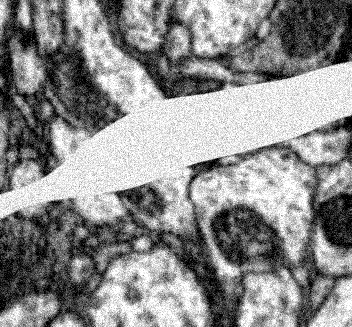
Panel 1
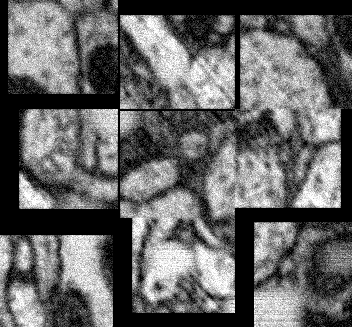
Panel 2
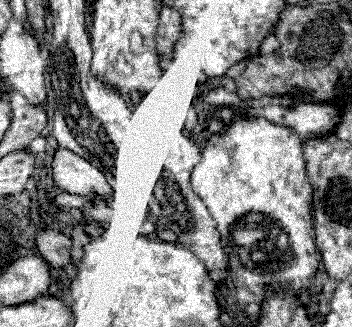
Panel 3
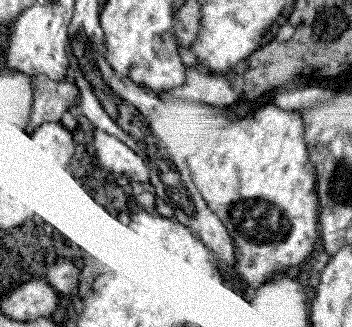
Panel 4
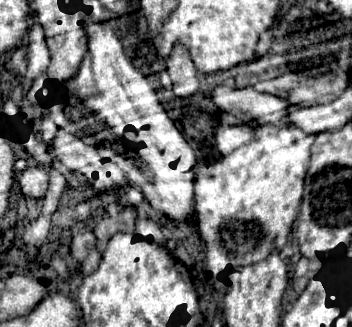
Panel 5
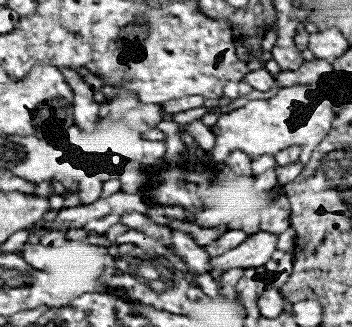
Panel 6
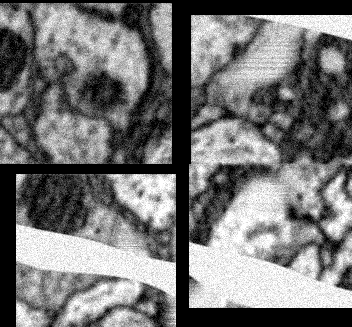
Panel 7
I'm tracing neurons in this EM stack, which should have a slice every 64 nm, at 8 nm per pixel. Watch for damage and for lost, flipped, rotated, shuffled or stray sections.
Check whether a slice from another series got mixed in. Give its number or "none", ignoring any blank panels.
6

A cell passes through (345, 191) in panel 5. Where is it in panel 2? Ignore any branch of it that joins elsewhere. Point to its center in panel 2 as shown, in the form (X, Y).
(111, 73)

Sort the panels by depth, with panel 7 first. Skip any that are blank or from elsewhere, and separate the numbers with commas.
7, 5, 1, 2, 3, 4

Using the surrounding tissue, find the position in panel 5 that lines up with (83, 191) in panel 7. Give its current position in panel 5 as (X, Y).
(285, 35)

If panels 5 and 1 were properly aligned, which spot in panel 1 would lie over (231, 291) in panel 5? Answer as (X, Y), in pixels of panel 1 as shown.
(242, 292)

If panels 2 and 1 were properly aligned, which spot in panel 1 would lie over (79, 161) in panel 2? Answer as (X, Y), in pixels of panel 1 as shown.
(173, 44)

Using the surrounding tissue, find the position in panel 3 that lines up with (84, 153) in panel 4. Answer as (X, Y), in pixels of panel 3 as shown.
(47, 172)

